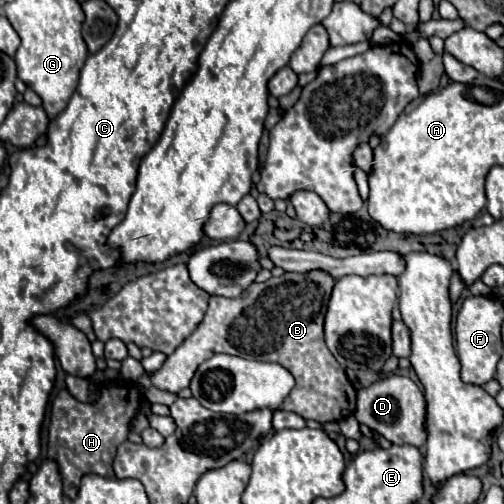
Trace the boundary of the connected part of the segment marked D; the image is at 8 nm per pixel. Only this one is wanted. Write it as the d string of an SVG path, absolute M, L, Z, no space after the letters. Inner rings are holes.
M390 375L386 379L372 383L368 389L358 391L354 417L358 419L358 423L364 423L370 429L378 431L394 445L408 443L414 447L422 447L428 437L428 431L424 425L424 413L426 413L426 401L420 387L408 377Z

